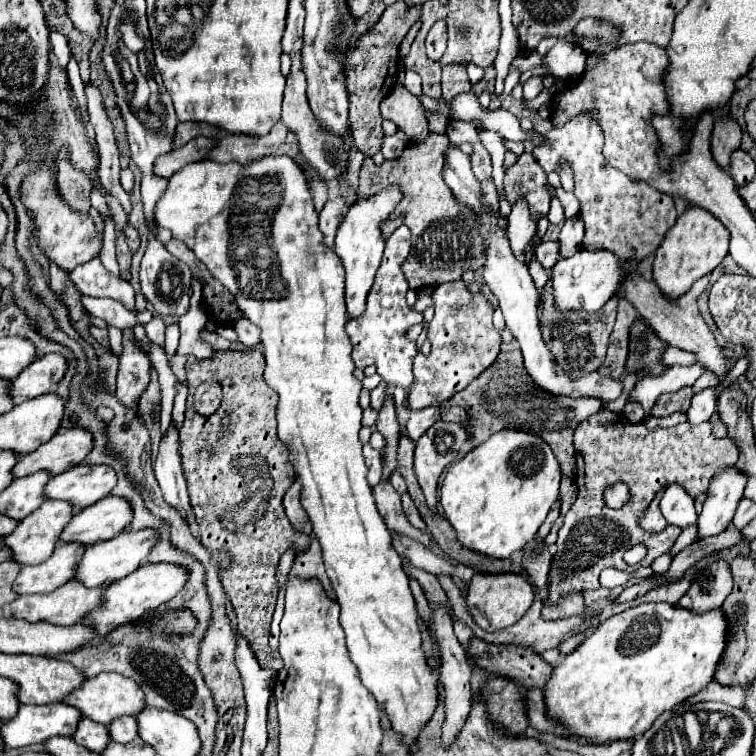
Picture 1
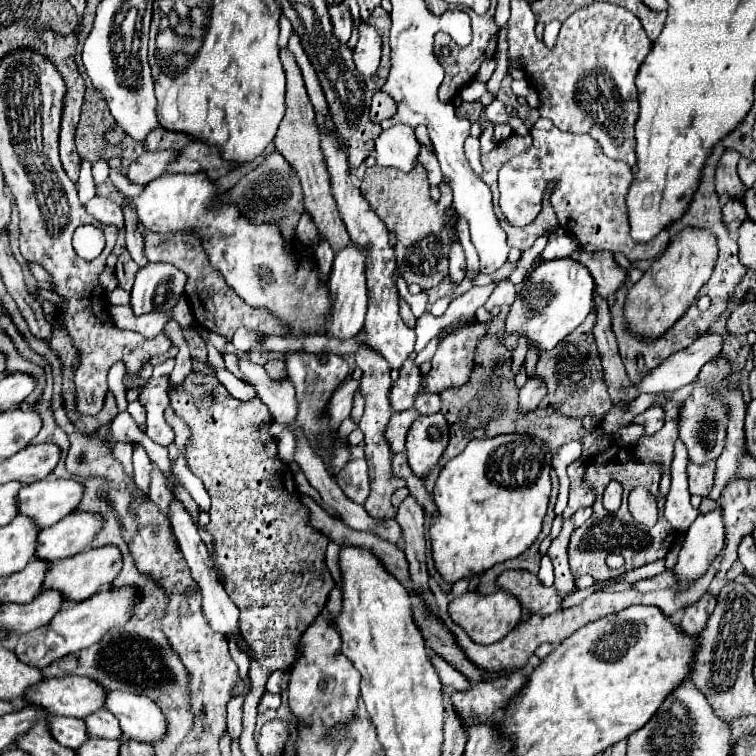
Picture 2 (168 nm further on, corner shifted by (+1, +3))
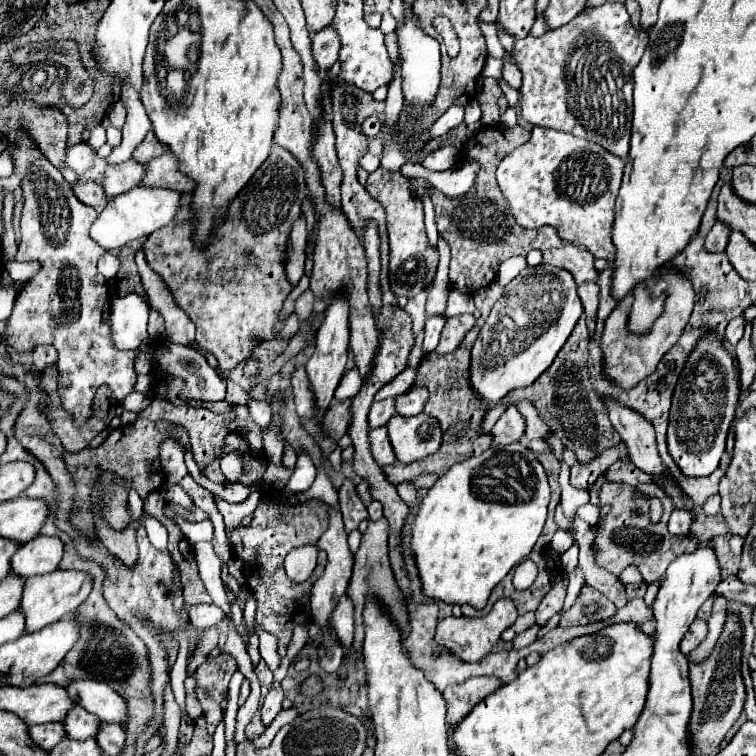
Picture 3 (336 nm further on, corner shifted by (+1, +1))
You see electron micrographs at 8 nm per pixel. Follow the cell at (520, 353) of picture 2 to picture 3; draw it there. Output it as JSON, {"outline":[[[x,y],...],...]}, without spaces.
{"outline":[[[499,401],[491,411],[489,411],[488,415],[486,415],[483,423],[482,423],[482,432],[489,433],[497,420],[501,417],[503,412],[506,410],[506,407],[500,403]]]}

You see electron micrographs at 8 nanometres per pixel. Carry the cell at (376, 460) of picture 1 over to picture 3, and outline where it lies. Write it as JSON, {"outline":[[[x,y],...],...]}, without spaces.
{"outline":[[[349,480],[341,486],[339,506],[341,506],[341,514],[343,514],[347,534],[351,534],[355,528],[359,528],[361,520],[367,520],[367,508],[359,500],[359,496],[355,494],[355,484]]]}

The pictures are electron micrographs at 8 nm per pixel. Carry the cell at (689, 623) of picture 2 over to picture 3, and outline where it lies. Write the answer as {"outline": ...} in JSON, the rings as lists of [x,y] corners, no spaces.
{"outline":[[[695,620],[681,640],[681,652],[689,654],[691,650],[695,650],[705,640],[705,636],[707,636],[707,622]]]}

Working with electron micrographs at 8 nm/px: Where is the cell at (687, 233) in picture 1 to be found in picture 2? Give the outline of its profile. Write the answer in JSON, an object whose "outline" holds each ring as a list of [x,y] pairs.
{"outline":[[[699,226],[683,228],[679,236],[667,246],[667,250],[657,260],[653,260],[651,268],[641,276],[641,280],[629,288],[625,302],[625,320],[629,328],[643,334],[645,338],[657,338],[669,326],[673,326],[711,276],[717,262],[717,252],[717,238],[711,230]]]}

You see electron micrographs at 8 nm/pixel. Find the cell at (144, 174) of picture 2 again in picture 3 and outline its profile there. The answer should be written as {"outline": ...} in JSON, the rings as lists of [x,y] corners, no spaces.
{"outline":[[[127,160],[123,164],[107,166],[101,178],[103,190],[107,198],[113,198],[117,194],[127,192],[129,188],[139,186],[139,178],[143,178],[143,164],[135,164],[133,160]]]}

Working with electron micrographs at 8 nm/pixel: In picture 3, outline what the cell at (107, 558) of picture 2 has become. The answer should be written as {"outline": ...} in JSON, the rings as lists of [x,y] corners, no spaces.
{"outline":[[[55,570],[51,574],[43,576],[31,576],[31,580],[25,580],[23,586],[23,598],[19,604],[19,610],[25,616],[25,632],[37,632],[39,628],[45,628],[63,616],[71,614],[91,592],[91,576],[85,572],[75,570]]]}

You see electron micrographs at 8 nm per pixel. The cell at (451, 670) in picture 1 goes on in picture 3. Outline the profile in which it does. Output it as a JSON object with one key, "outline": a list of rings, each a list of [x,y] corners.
{"outline":[[[401,482],[401,484],[397,484],[395,488],[397,488],[397,494],[401,496],[401,500],[403,500],[407,506],[413,506],[415,494],[417,494],[415,484],[413,484],[413,482]]]}

